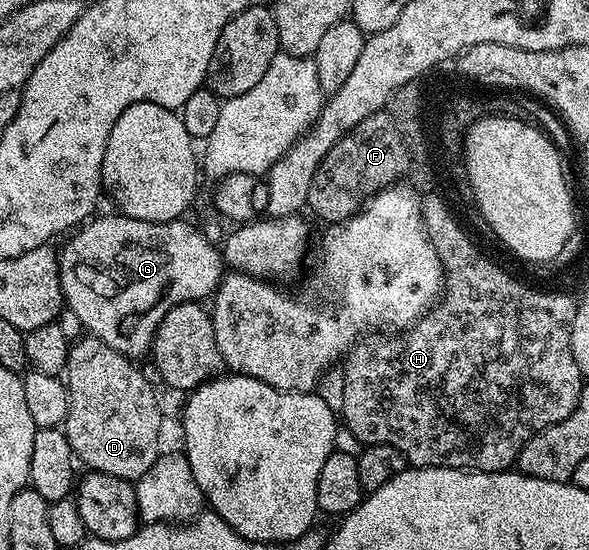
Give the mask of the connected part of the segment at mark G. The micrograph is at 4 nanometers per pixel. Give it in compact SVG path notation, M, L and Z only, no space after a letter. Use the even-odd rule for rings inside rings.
M123 215L115 216L97 216L79 226L67 238L69 241L65 243L64 250L59 250L64 303L81 320L83 328L91 336L102 339L106 347L114 347L114 351L129 359L147 358L158 331L158 323L166 319L166 311L187 301L203 302L211 298L220 286L226 266L216 250L219 248L207 241L197 226L195 229L194 226L187 225L187 220L150 223Z

